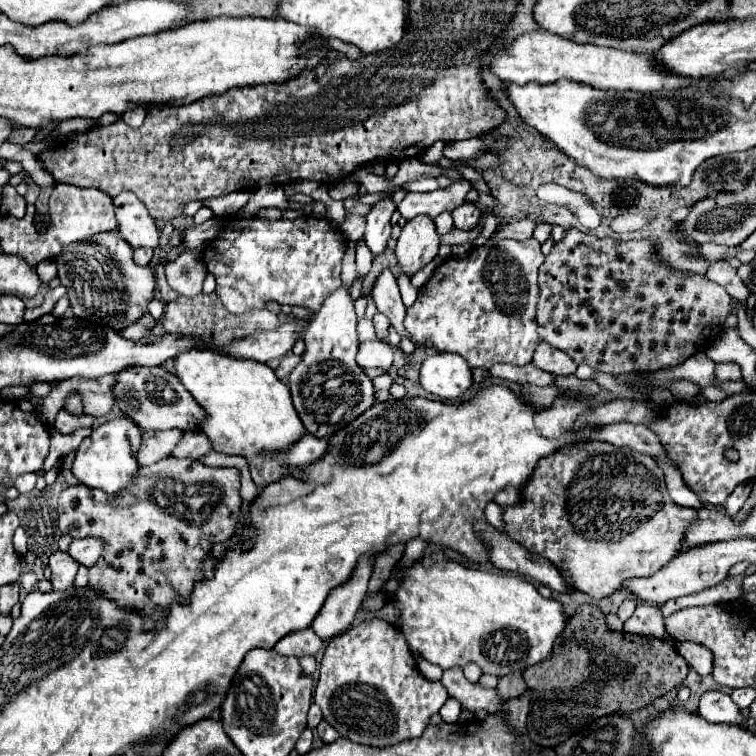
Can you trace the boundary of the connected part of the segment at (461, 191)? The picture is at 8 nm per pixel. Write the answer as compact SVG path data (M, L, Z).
M454 180L448 188L438 188L432 192L408 192L406 198L398 204L398 212L410 220L418 214L427 214L435 218L442 212L452 212L464 204L466 194L474 190L470 180Z

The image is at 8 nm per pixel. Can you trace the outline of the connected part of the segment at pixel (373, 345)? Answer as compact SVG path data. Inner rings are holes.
M370 340L370 342L360 344L356 358L358 358L360 368L384 368L384 370L388 370L392 366L394 352L392 352L390 344L382 342L382 340Z

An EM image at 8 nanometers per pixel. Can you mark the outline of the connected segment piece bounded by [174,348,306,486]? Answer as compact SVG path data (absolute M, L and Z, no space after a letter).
M190 348L174 360L174 370L176 370L176 378L182 382L182 386L194 396L194 400L208 414L206 424L202 426L202 432L212 440L212 448L222 454L244 456L252 468L260 468L260 470L252 470L252 480L258 486L266 486L268 482L280 480L284 476L284 472L294 474L298 470L298 468L286 468L286 466L278 464L276 460L270 460L264 456L264 452L288 450L306 432L292 406L290 388L282 380L276 378L276 374L270 366L256 364L256 360L232 360L232 356L220 356L220 352L216 352L212 348Z

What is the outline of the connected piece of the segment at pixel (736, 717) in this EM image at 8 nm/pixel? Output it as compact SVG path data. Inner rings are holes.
M708 690L700 696L698 714L712 724L742 724L740 708L720 690Z

